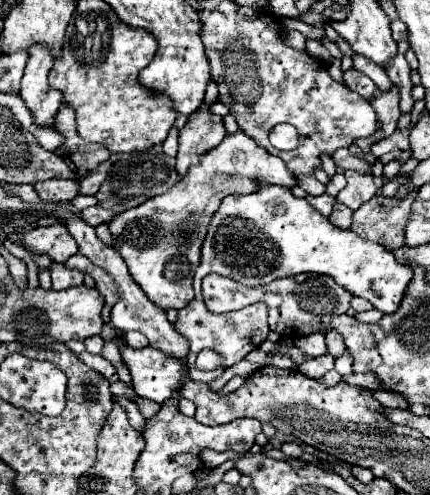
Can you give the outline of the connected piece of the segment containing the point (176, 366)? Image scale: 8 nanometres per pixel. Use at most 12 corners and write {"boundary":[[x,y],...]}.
{"boundary":[[117,344],[139,396],[163,404],[187,366],[153,346]]}

